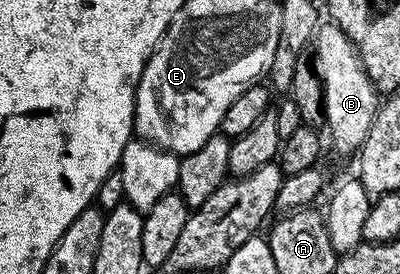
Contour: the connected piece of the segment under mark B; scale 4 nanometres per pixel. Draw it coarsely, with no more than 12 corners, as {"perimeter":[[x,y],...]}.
{"perimeter":[[333,22],[314,33],[328,140],[357,153],[380,94]]}

